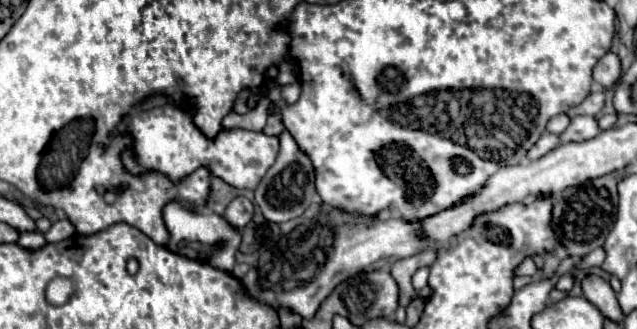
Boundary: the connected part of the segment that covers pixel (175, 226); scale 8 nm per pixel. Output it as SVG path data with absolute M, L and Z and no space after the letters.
M169 201L163 207L163 221L165 221L167 229L169 229L169 235L171 235L173 243L179 243L179 241L199 241L201 245L211 249L211 265L215 269L221 269L221 271L227 271L227 273L233 271L235 251L237 251L237 247L241 243L241 235L235 233L235 229L231 229L231 225L227 225L227 221L223 217L219 217L215 213L211 213L211 215L195 213L191 209L183 207L181 203Z

